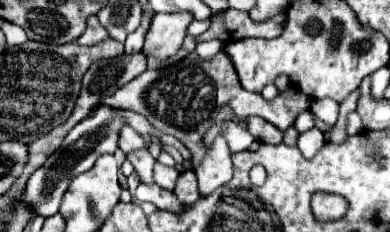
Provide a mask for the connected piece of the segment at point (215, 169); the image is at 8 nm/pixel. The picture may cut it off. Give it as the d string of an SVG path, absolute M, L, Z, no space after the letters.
M217 138L213 142L213 146L207 152L207 160L203 160L199 164L195 174L199 180L199 194L201 196L215 192L227 180L231 180L233 164L231 164L231 156L229 156L229 150L227 150L227 144L223 142L223 138Z

